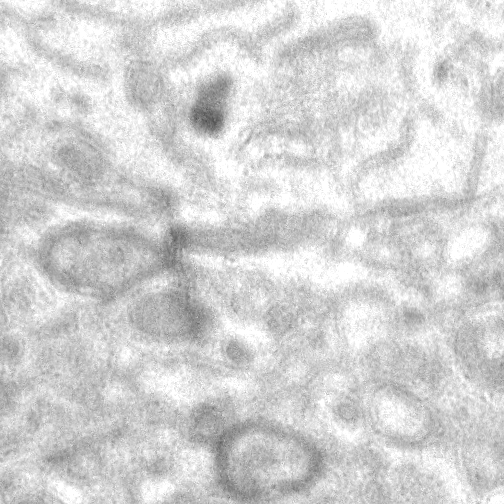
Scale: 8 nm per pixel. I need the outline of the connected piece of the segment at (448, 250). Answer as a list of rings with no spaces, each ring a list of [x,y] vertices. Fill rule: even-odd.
[[[472,224],[444,238],[441,261],[445,269],[464,269],[495,247],[496,235],[491,224]]]

